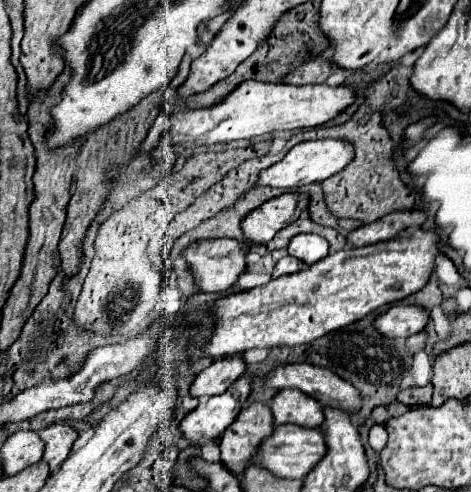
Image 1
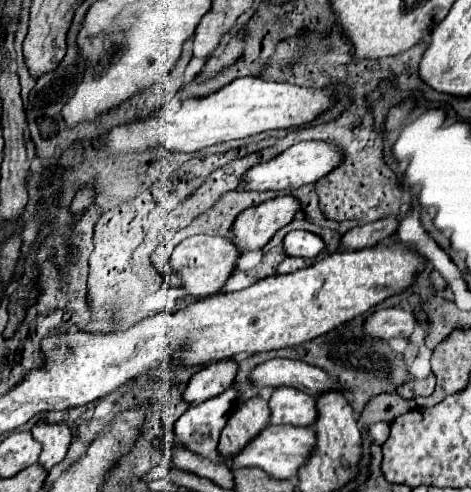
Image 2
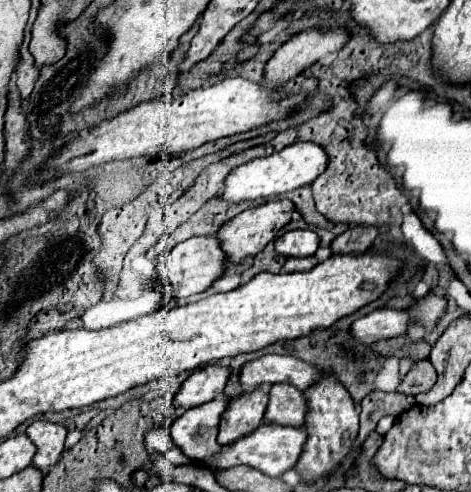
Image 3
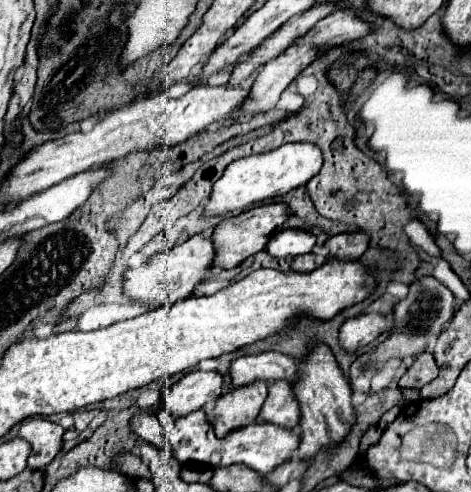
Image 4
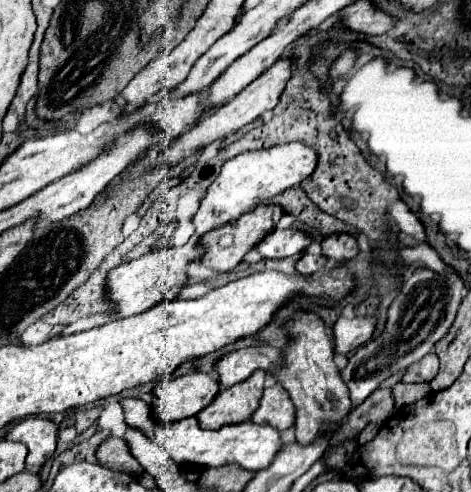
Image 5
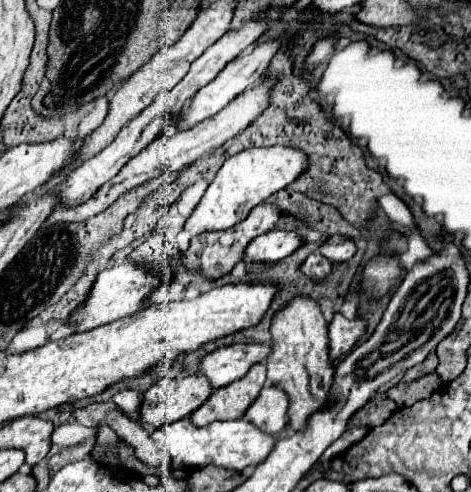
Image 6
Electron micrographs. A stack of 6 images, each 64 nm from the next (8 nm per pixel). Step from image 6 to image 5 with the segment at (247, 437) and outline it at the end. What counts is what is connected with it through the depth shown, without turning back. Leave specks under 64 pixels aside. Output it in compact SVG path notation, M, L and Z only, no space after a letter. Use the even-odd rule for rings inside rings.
M196 416L186 420L176 420L170 424L160 424L156 438L158 446L164 448L178 464L200 464L200 466L226 466L226 464L240 464L250 472L258 472L272 464L280 446L284 446L280 432L272 426L260 426L254 422L242 422L220 430L202 430Z

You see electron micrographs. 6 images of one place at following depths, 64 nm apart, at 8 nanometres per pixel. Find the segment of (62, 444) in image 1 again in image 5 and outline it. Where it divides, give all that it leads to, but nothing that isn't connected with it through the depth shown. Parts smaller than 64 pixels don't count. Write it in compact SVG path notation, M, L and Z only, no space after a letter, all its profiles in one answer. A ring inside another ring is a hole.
M26 418L12 426L6 440L24 442L28 446L28 466L42 466L46 460L52 458L56 450L56 434L58 426L52 420L44 418Z

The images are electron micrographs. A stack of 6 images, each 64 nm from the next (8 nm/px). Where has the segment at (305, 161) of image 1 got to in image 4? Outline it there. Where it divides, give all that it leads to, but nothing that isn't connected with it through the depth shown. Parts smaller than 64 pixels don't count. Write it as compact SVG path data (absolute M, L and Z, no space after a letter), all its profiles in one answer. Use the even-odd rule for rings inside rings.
M296 142L296 144L284 144L272 152L266 154L252 154L246 158L240 158L232 162L222 178L214 184L214 190L210 194L210 202L206 206L204 216L220 216L226 212L244 210L254 202L268 200L268 198L280 198L286 192L308 184L312 176L316 176L322 168L322 152L314 144L308 142Z

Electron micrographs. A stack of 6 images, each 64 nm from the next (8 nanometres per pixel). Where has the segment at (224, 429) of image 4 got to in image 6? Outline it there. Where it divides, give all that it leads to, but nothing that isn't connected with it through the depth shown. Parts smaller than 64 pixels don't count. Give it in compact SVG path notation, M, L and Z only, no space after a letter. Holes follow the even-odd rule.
M256 364L248 374L230 386L218 388L212 396L190 414L196 426L208 426L216 420L238 420L244 416L248 406L256 400L266 380L266 366Z

